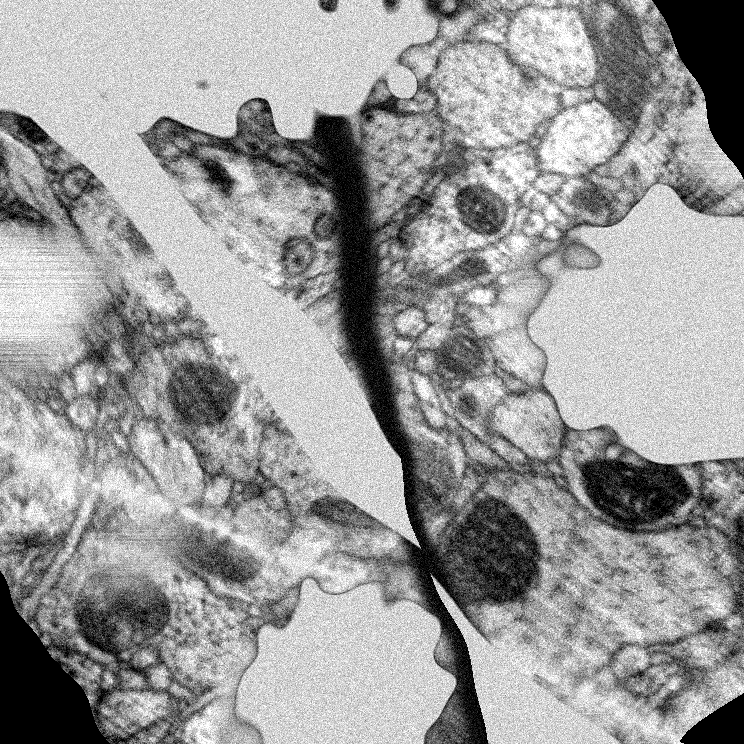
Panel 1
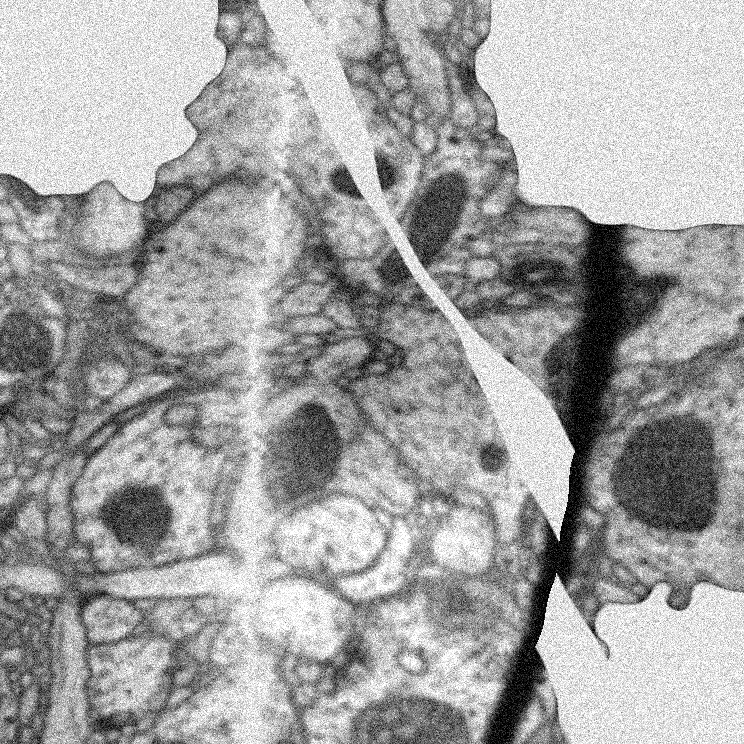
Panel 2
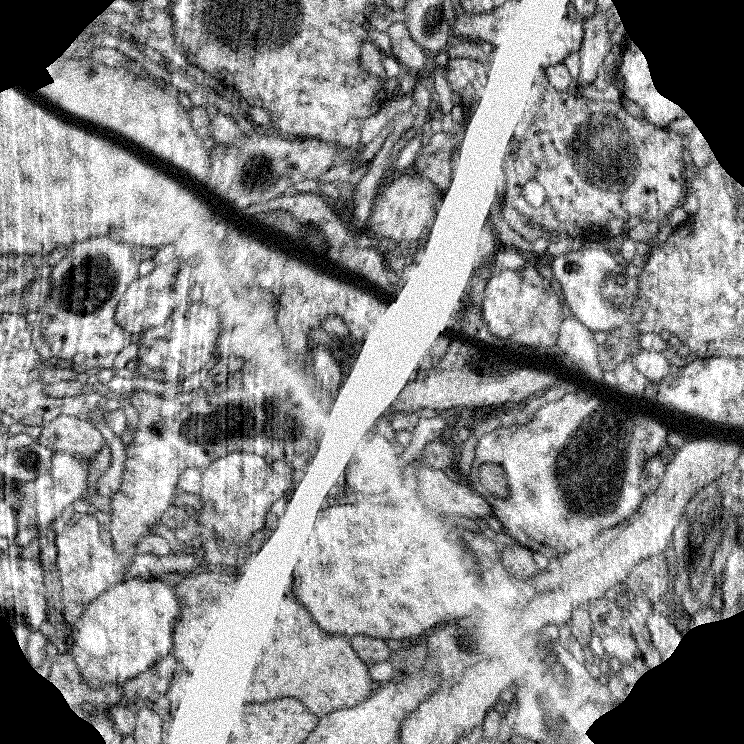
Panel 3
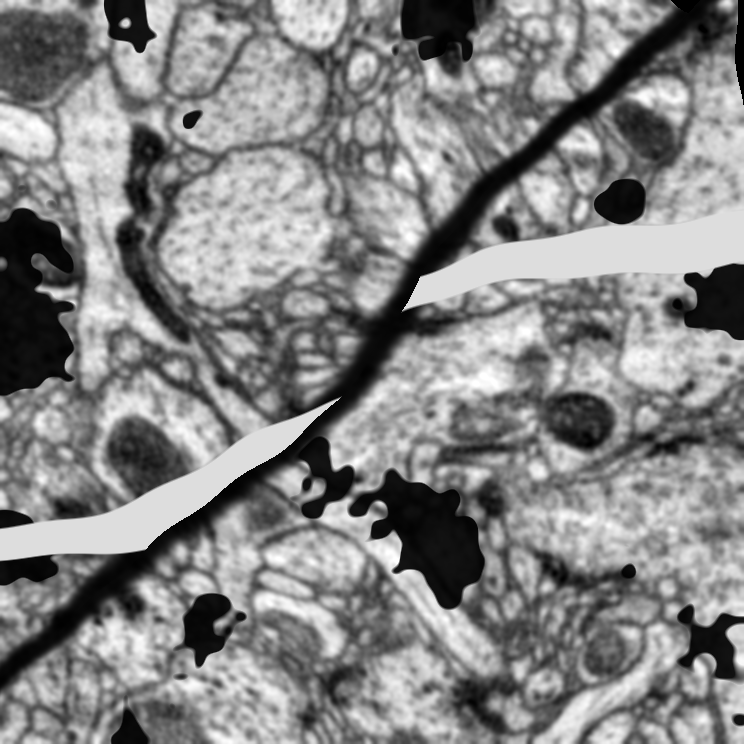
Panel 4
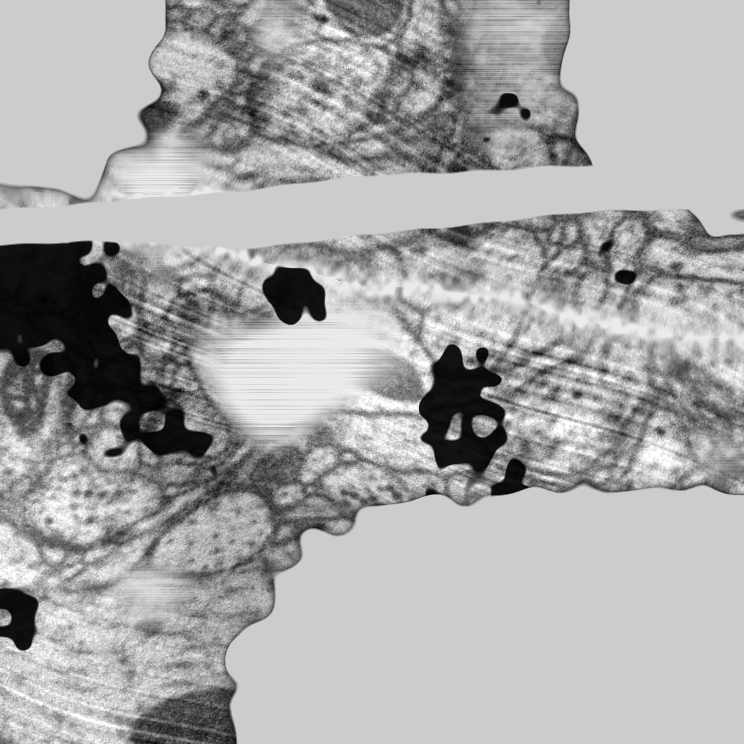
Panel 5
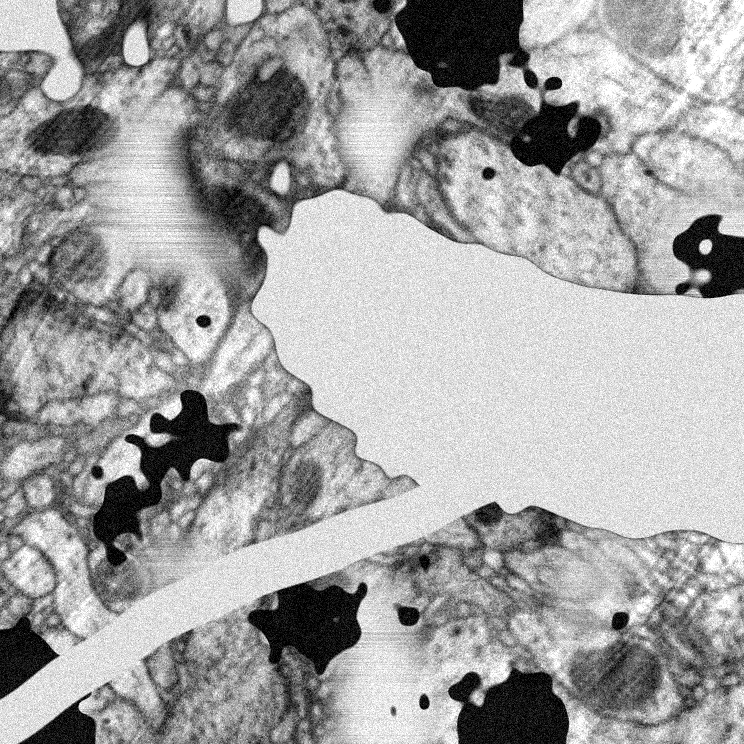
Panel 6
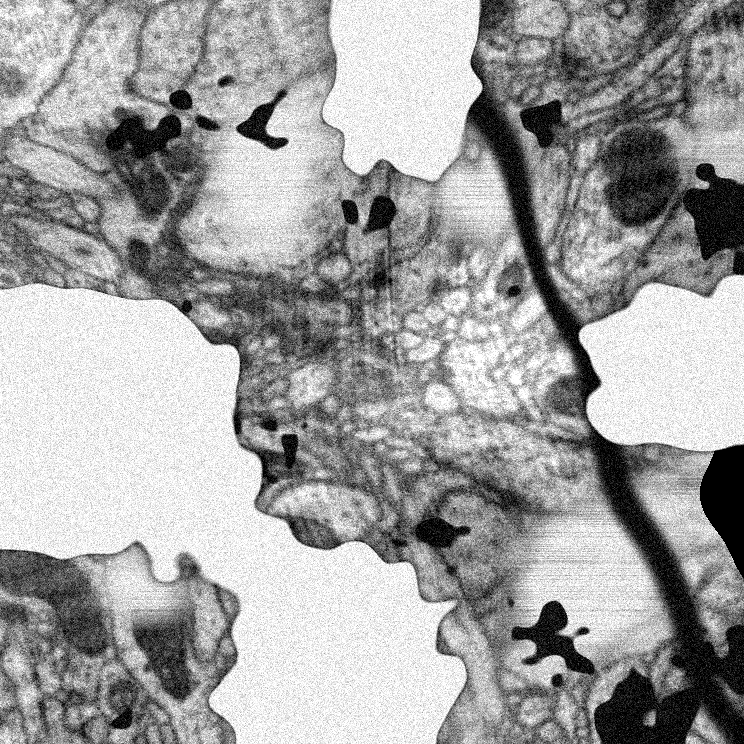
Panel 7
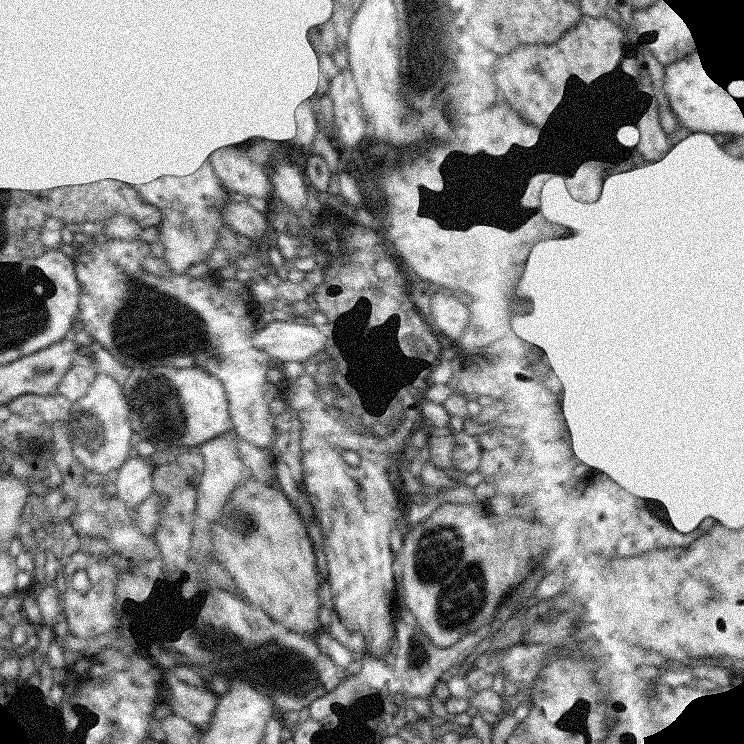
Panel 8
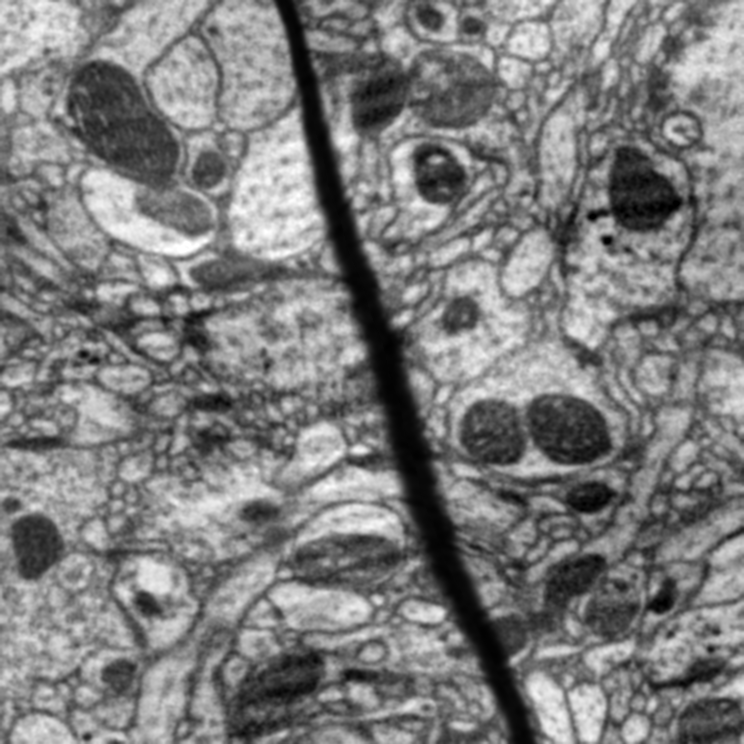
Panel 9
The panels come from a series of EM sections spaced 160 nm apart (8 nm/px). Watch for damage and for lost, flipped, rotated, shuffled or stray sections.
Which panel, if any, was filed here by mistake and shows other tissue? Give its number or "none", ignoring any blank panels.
5

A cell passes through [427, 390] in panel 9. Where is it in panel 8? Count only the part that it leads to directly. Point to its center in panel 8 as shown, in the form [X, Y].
[467, 453]

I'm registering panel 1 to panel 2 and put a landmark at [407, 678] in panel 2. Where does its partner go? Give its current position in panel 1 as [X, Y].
[164, 573]

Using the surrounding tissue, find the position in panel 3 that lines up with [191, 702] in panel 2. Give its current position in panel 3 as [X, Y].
[701, 341]

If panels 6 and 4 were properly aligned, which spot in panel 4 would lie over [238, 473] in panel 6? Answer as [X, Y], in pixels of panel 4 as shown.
[472, 495]

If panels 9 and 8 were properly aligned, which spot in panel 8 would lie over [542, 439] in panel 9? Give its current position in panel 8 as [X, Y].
[444, 590]

